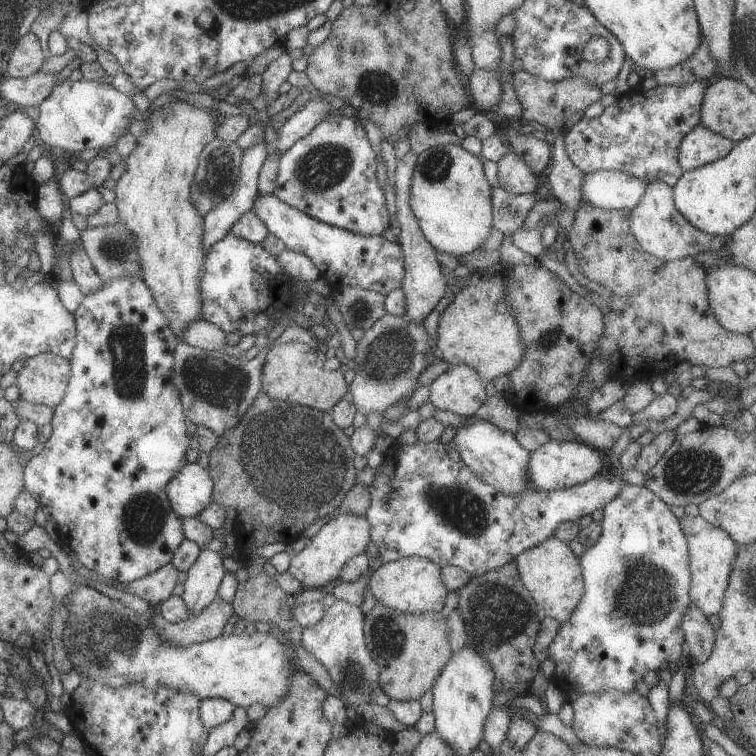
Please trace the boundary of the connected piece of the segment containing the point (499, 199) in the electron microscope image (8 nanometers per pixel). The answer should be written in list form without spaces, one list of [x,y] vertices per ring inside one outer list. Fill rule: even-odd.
[[[492,187],[492,227],[504,236],[517,232],[537,200],[535,193],[513,195],[500,187]]]

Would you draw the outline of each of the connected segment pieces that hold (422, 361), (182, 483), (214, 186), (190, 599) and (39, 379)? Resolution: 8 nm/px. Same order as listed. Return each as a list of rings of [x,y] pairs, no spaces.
[[[383,312],[373,324],[363,329],[361,338],[355,344],[355,356],[346,364],[354,372],[354,377],[347,383],[348,391],[353,396],[351,403],[356,410],[365,418],[370,413],[382,415],[389,406],[396,404],[399,400],[405,400],[405,397],[407,398],[416,388],[417,378],[427,366],[426,349],[431,348],[432,344],[435,344],[434,340],[425,332],[423,322],[421,324],[411,322],[407,314],[393,316]]]
[[[186,462],[165,486],[170,510],[181,519],[197,517],[203,512],[212,502],[212,490],[208,471],[197,462]]]
[[[216,137],[203,146],[203,150],[199,152],[199,166],[196,167],[197,172],[194,173],[195,178],[193,178],[191,196],[189,196],[191,204],[195,206],[201,218],[204,218],[213,206],[217,206],[223,198],[227,198],[233,192],[233,184],[239,174],[239,162],[241,162],[241,149],[235,142],[225,142]]]
[[[201,550],[197,560],[185,570],[187,578],[180,596],[189,616],[197,616],[218,597],[219,584],[225,576],[225,563],[219,551]]]
[[[51,353],[37,354],[32,358],[25,358],[23,366],[17,373],[14,386],[18,389],[18,399],[30,404],[45,405],[54,408],[61,402],[67,387],[70,366],[68,360]]]

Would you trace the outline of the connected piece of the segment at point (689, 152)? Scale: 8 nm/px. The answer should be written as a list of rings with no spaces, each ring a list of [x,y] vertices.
[[[695,126],[681,140],[677,162],[682,171],[689,171],[714,162],[729,154],[733,142],[704,128]]]

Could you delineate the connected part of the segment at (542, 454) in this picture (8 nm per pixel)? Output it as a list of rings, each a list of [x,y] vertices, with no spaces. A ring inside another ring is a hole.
[[[550,439],[537,450],[530,452],[529,462],[527,462],[527,480],[529,480],[529,486],[534,490],[557,491],[587,482],[589,478],[604,471],[604,467],[605,465],[601,462],[601,454],[595,448],[591,448],[583,442],[557,442]]]

